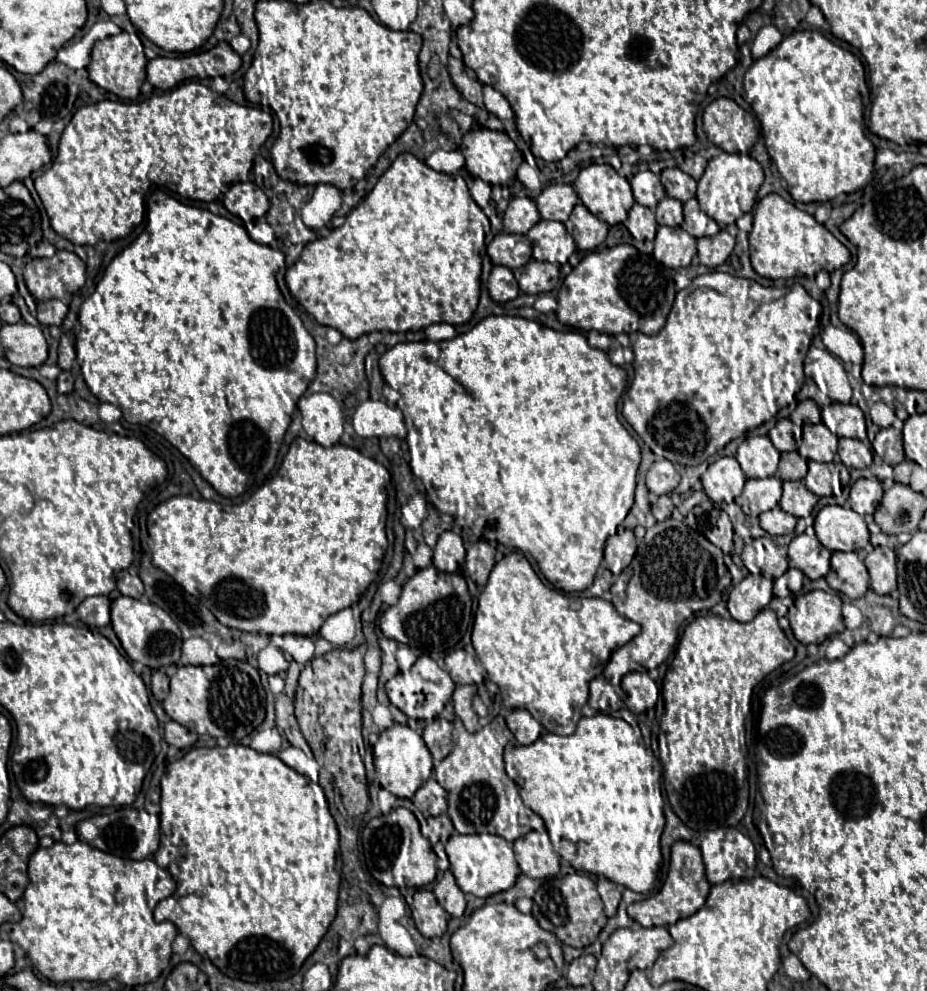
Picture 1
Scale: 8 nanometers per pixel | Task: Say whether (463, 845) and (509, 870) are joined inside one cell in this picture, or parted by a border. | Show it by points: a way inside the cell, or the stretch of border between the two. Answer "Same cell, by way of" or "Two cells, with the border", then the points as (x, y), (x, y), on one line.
Same cell, by way of (494, 862)

